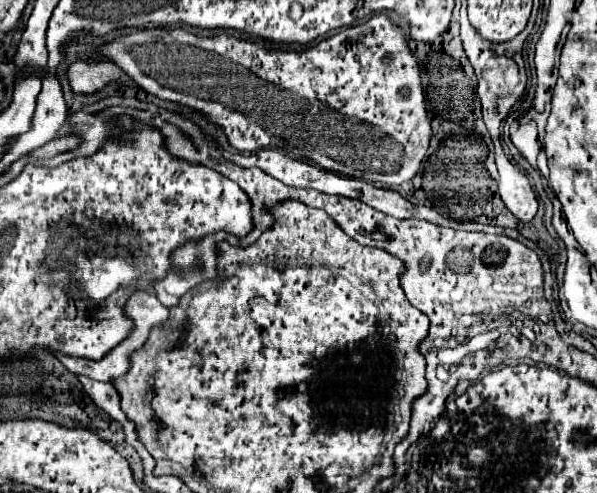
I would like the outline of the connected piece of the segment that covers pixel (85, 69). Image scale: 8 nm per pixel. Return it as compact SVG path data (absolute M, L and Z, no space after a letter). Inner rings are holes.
M73 62L69 66L69 82L71 82L73 92L91 94L91 92L101 90L111 80L121 80L123 84L131 82L129 76L111 62L101 62L101 64Z

